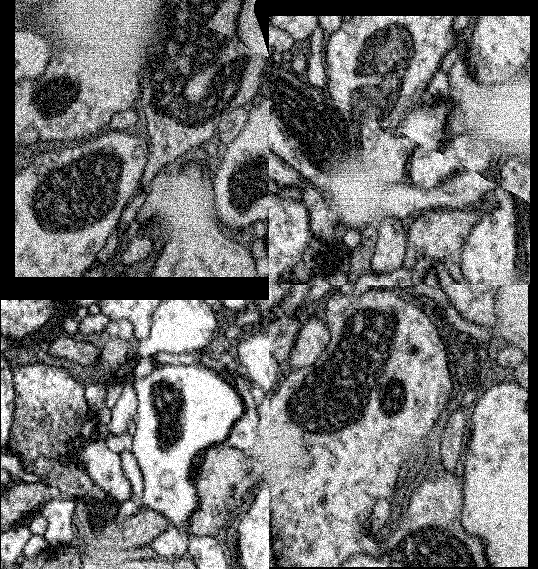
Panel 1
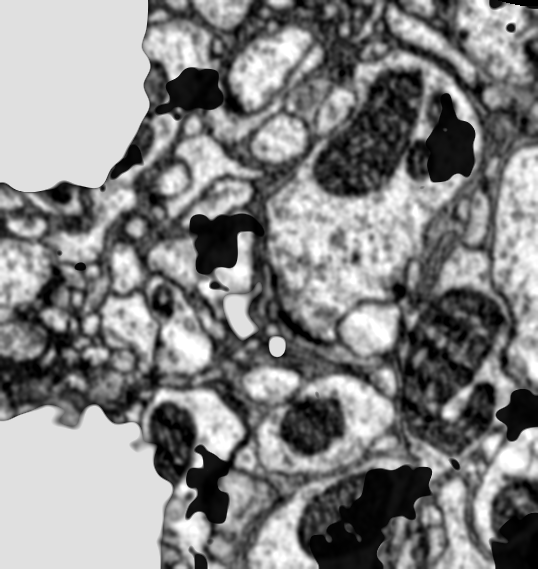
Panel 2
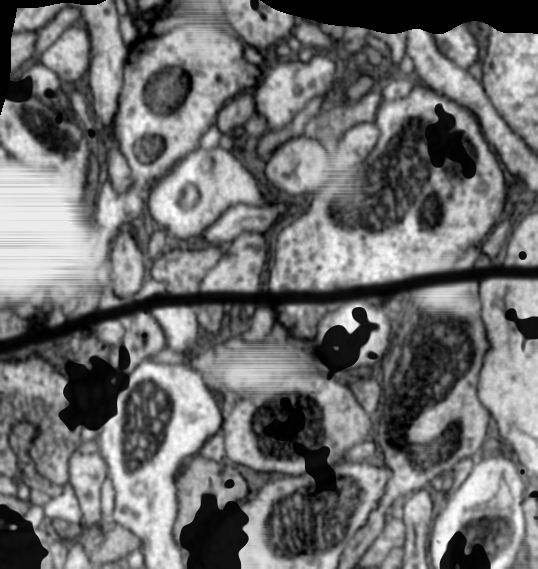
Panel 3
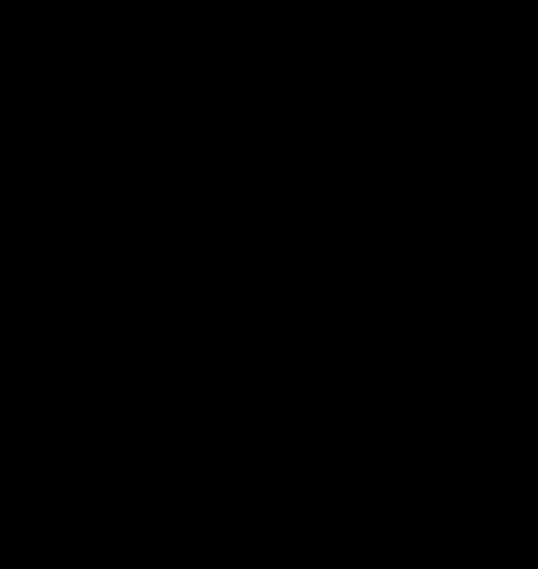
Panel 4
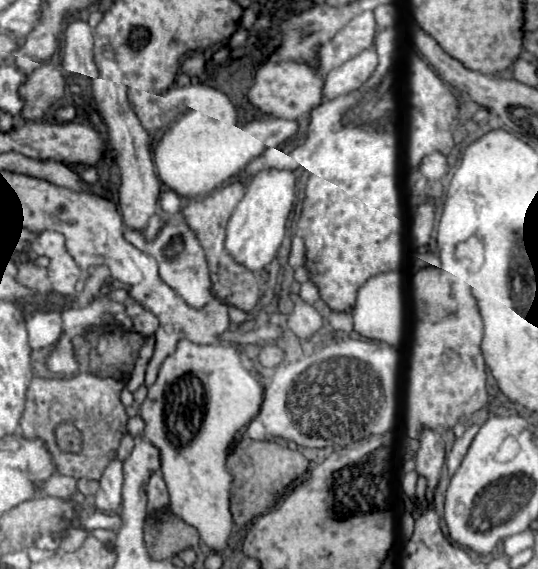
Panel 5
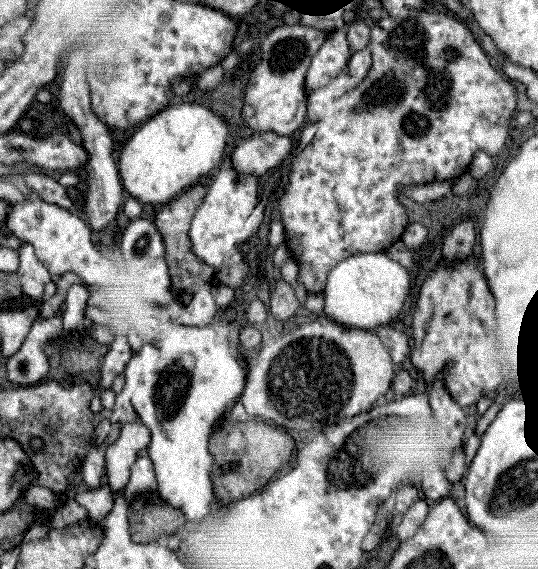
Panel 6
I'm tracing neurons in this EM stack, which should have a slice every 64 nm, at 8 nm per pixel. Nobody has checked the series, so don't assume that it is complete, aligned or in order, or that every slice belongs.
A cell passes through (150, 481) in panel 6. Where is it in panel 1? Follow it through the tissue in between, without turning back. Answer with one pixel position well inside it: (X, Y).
(133, 473)

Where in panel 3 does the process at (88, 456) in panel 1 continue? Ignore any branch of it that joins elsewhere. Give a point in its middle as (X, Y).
(88, 473)

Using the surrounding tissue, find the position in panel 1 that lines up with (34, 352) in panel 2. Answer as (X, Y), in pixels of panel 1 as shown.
(36, 318)

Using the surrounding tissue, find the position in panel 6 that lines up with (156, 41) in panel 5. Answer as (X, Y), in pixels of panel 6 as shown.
(153, 61)

